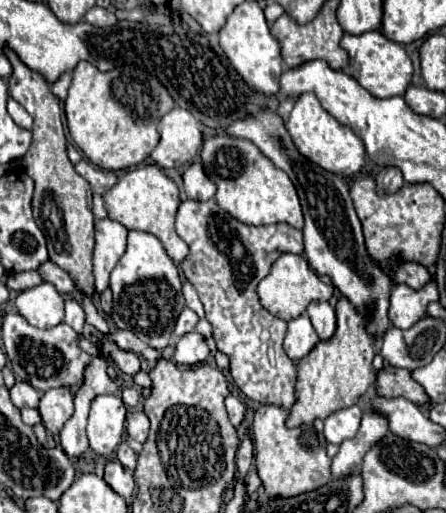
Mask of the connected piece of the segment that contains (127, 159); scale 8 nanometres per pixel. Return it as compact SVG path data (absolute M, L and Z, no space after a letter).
M81 61L73 71L73 83L65 99L65 117L71 139L83 155L101 169L117 171L139 165L149 157L159 139L157 123L173 105L169 91L145 69L125 65L99 71L95 65Z

